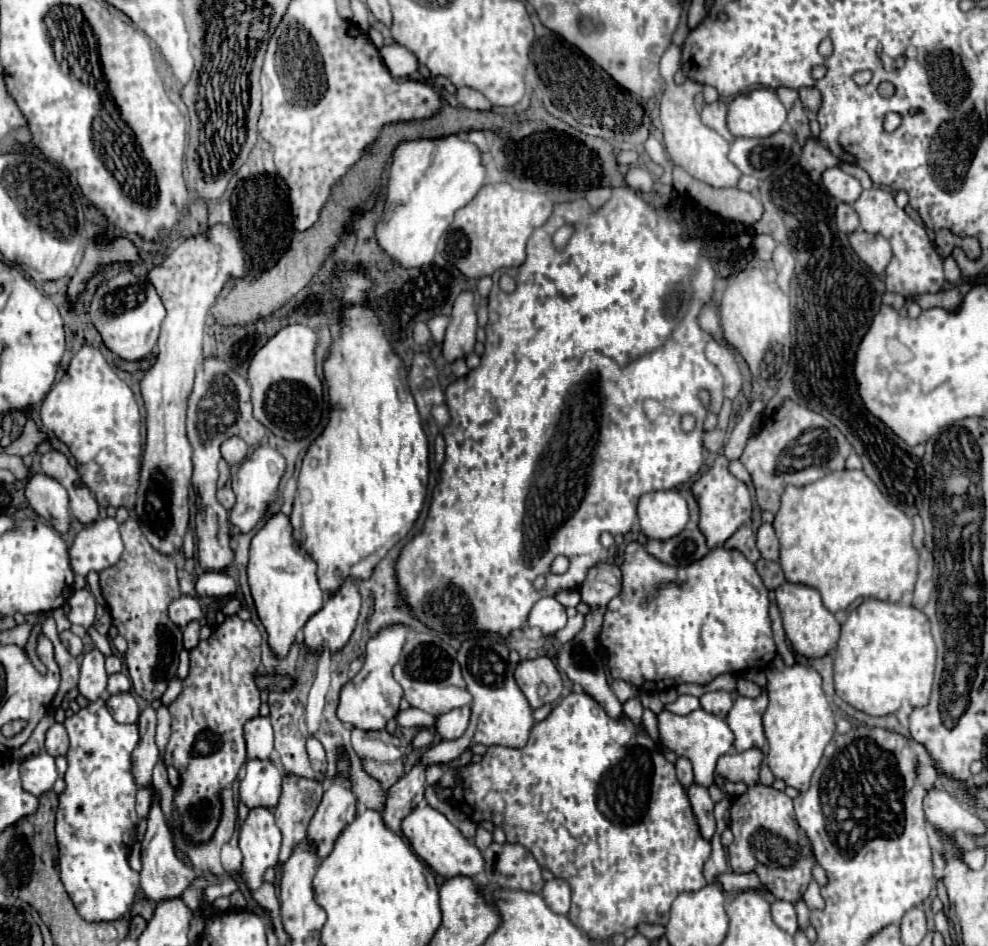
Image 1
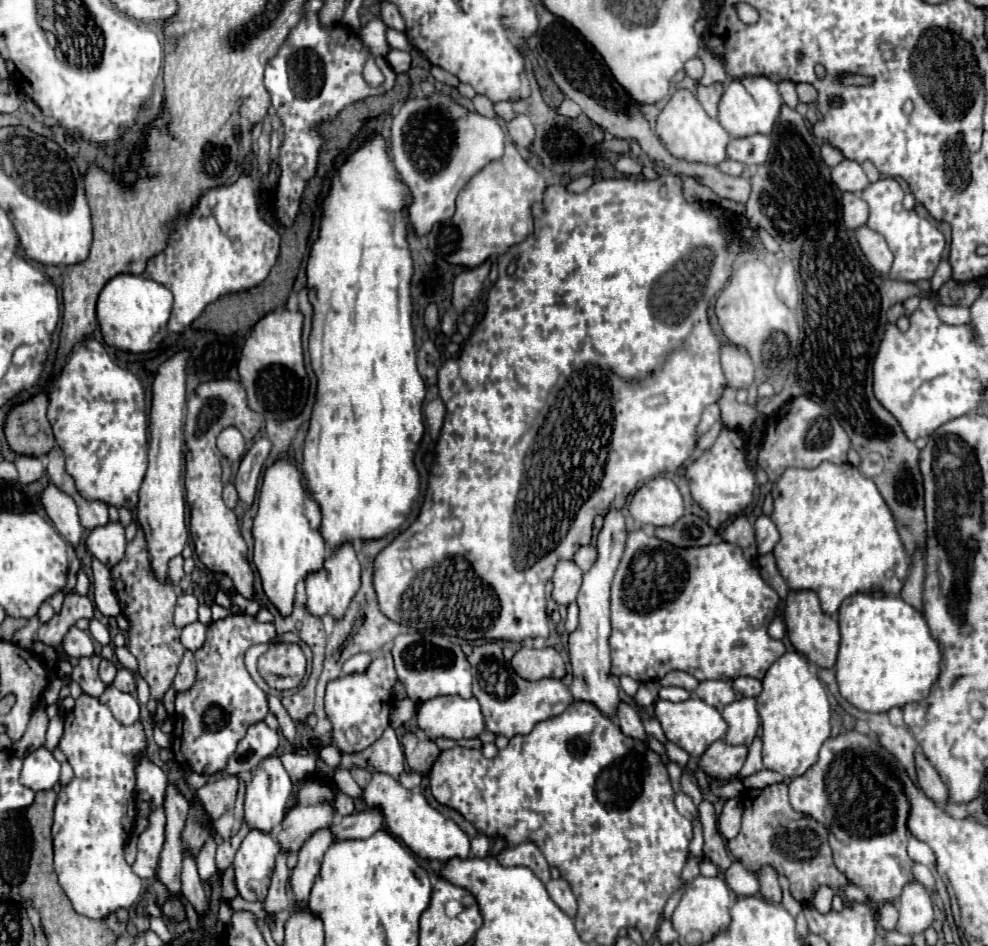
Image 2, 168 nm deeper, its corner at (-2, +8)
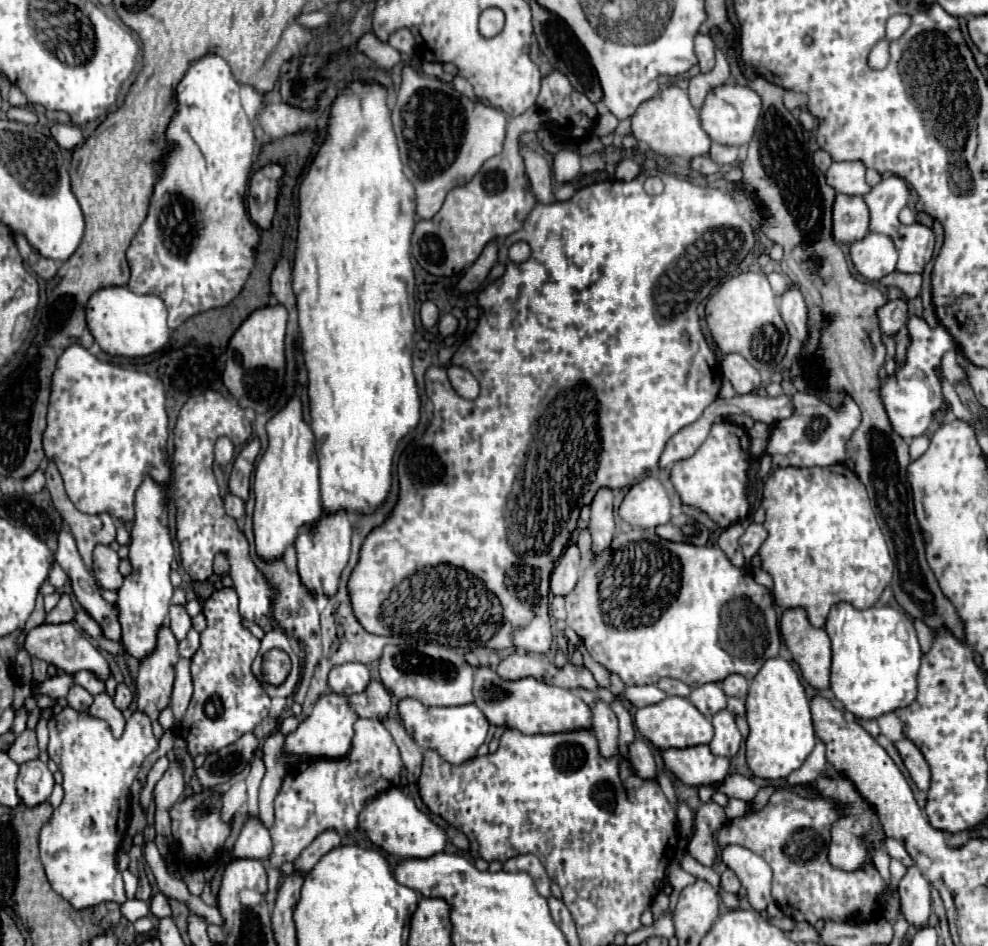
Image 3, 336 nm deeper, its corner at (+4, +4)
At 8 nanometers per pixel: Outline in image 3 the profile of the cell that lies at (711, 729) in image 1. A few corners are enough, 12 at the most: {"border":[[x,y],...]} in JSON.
{"border":[[682,696],[640,708],[636,730],[656,748],[710,744],[714,728]]}

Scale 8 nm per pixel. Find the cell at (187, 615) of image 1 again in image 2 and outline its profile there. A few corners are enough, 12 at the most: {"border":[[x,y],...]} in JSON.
{"border":[[180,594],[174,608],[176,628],[198,620],[194,594]]}

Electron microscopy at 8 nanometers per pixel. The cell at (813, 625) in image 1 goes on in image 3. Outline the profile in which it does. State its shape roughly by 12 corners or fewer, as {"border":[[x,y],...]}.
{"border":[[802,608],[786,610],[780,636],[816,690],[830,684],[830,638]]}

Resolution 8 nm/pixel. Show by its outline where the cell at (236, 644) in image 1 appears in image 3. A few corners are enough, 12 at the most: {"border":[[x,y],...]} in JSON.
{"border":[[234,588],[204,602],[194,694],[178,728],[192,756],[268,718],[260,640]]}

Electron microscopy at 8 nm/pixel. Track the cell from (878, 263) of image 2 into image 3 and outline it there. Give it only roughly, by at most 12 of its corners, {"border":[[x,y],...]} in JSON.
{"border":[[870,232],[850,246],[858,274],[876,282],[894,272],[898,252]]}

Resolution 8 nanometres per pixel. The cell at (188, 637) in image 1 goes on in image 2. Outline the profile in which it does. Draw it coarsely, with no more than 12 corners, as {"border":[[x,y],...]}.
{"border":[[192,622],[182,628],[182,644],[192,652],[204,644],[206,626]]}

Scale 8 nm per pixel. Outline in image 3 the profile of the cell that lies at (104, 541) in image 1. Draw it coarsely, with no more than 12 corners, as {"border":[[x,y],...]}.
{"border":[[110,546],[94,548],[92,574],[106,590],[122,586],[120,558]]}

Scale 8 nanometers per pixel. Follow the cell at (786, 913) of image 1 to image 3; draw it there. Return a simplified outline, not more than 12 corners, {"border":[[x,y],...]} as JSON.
{"border":[[742,846],[720,850],[722,862],[748,890],[748,902],[764,912],[772,868]]}

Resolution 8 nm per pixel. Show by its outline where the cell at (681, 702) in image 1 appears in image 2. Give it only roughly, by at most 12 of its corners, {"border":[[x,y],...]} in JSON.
{"border":[[670,686],[660,690],[662,700],[684,702],[692,692]]}

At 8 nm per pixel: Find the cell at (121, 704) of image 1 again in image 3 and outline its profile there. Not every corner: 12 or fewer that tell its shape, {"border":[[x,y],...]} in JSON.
{"border":[[106,692],[94,696],[88,710],[108,722],[112,736],[124,732],[124,716]]}

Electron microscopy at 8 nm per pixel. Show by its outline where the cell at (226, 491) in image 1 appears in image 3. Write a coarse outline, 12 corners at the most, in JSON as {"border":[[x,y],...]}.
{"border":[[228,494],[224,498],[226,512],[232,518],[244,516],[244,502]]}

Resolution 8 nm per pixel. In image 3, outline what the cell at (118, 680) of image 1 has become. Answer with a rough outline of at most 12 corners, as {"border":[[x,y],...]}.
{"border":[[118,684],[114,706],[118,710],[130,708],[134,694],[126,684]]}

